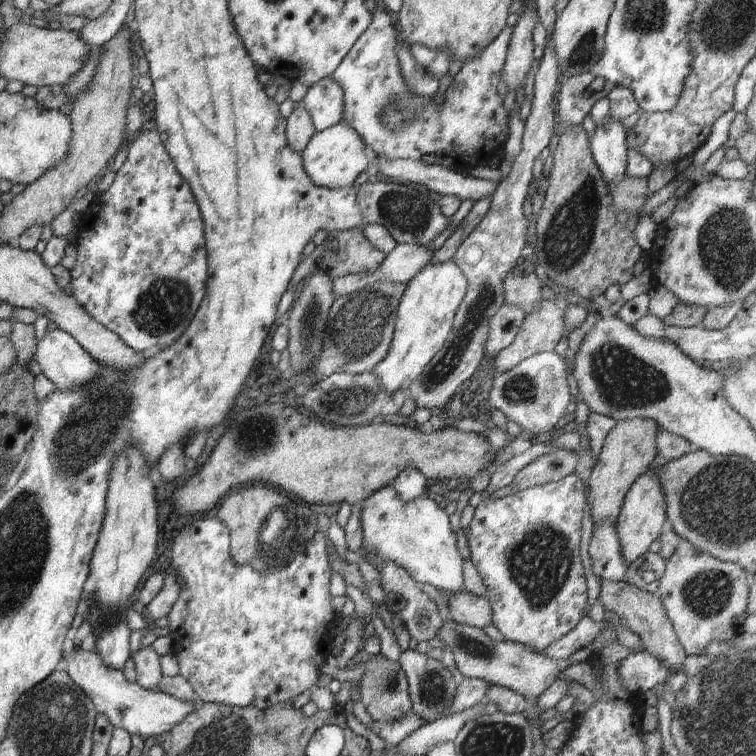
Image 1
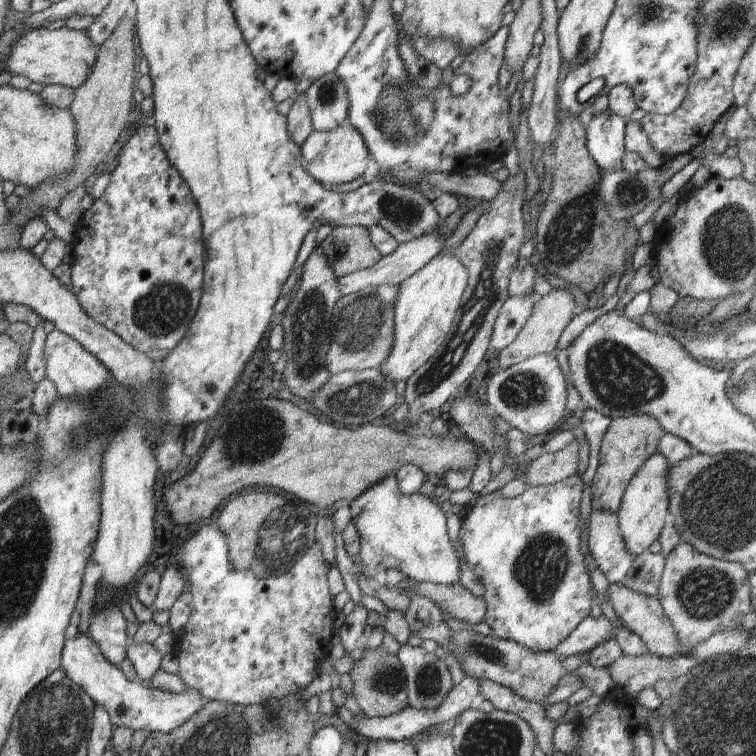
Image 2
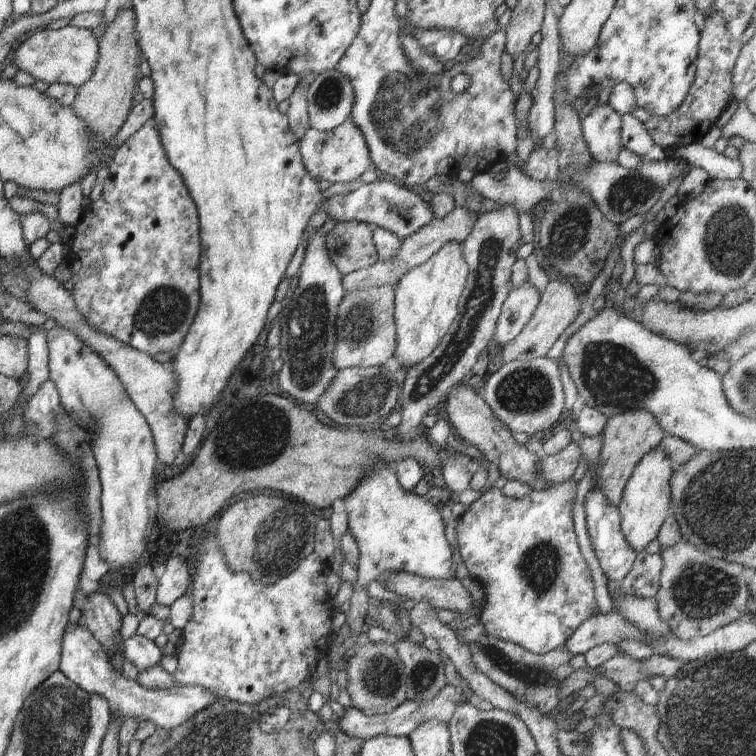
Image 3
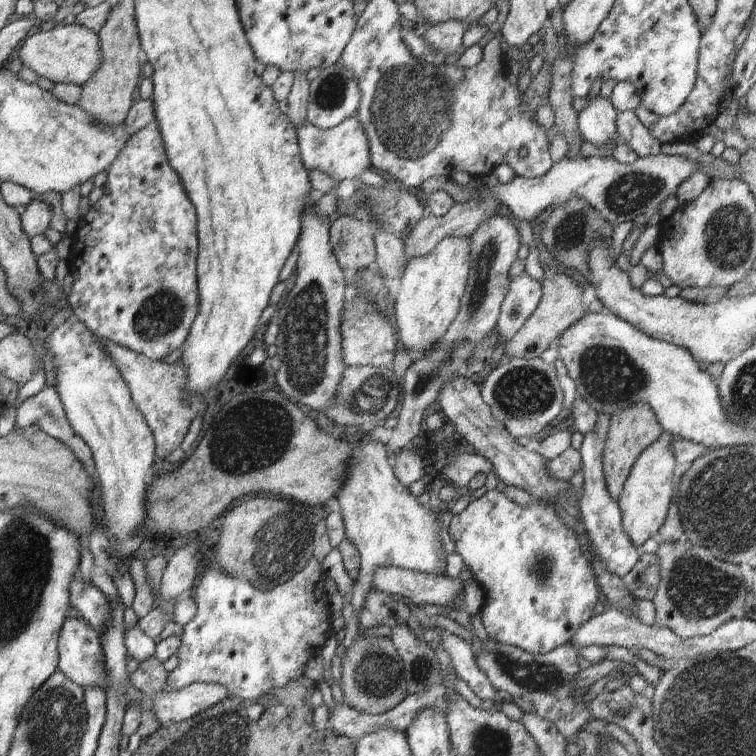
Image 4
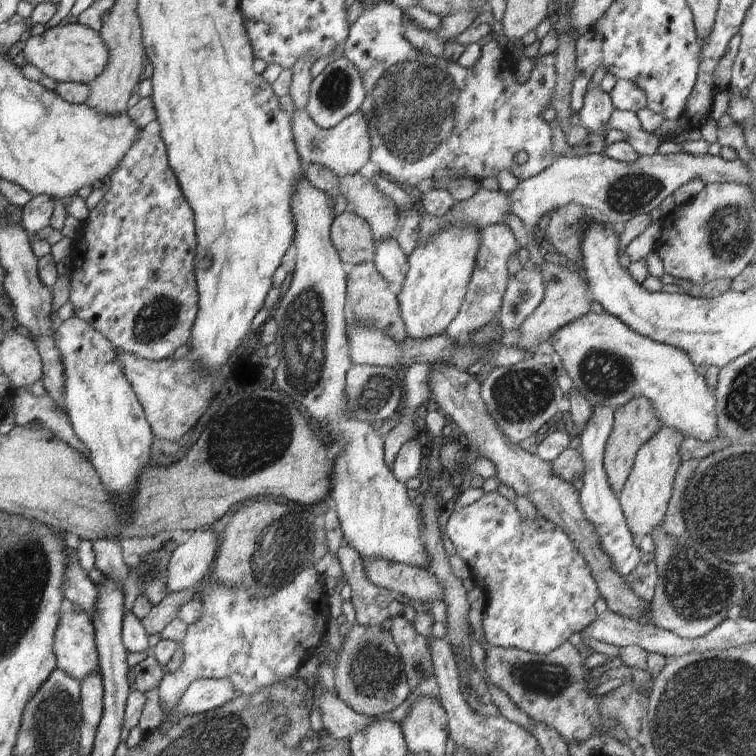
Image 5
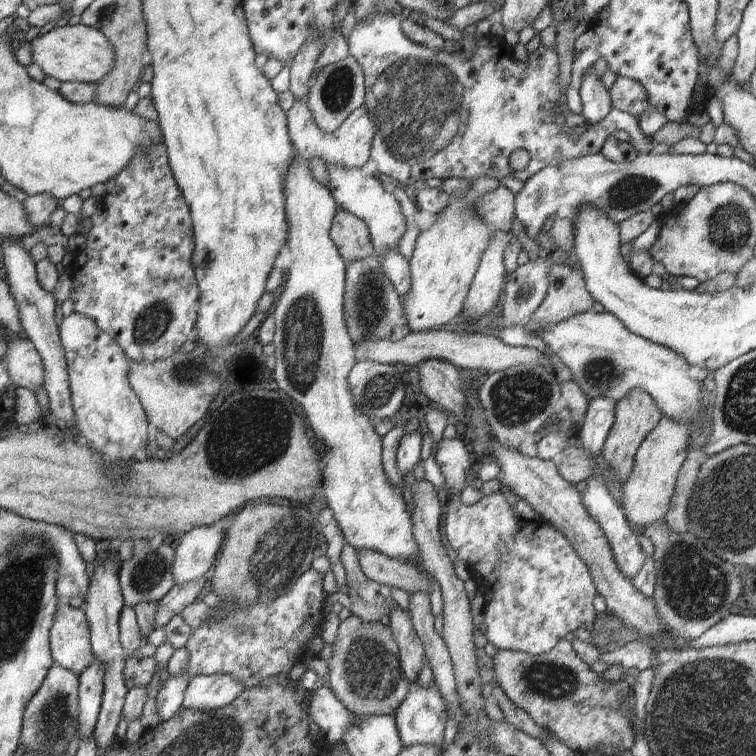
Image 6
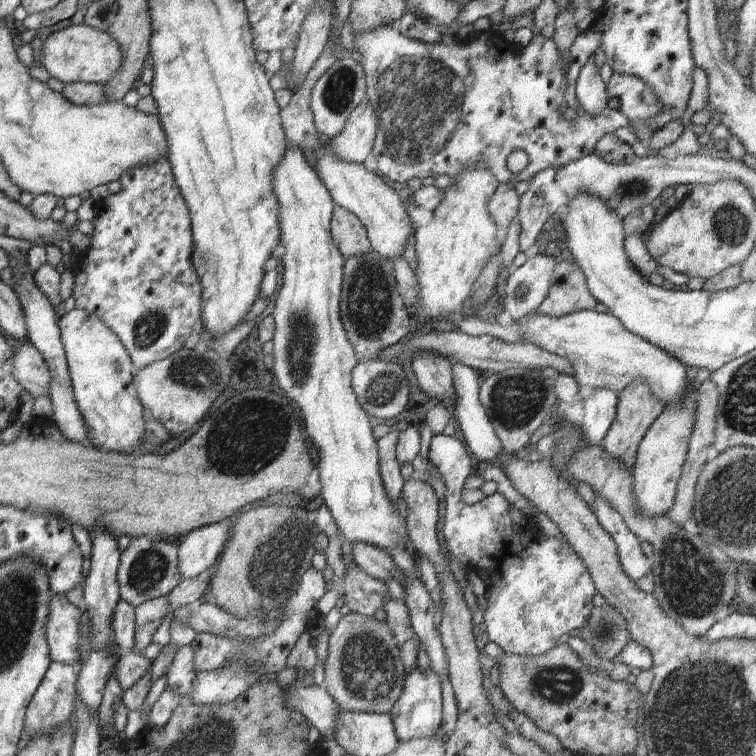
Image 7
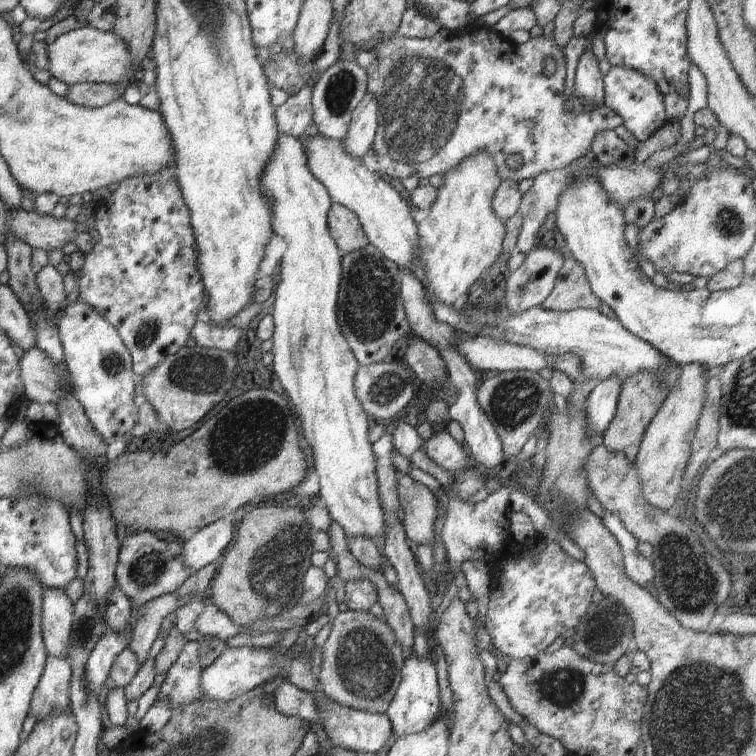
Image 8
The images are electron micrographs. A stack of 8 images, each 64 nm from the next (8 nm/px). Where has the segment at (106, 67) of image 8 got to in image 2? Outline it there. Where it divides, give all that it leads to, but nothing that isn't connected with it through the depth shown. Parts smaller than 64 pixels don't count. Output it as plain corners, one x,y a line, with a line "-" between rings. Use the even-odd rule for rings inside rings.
66,26
54,30
30,29
12,47
4,71
10,72
12,76
21,74
38,84
64,85
73,89
84,84
90,76
98,50
98,46
85,31
80,32

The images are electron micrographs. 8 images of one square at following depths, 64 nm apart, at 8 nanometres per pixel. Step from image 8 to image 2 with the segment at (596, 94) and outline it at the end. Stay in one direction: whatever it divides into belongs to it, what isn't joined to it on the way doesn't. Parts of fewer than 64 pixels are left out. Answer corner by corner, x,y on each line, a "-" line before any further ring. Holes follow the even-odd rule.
609,108
604,112
594,115
588,126
585,127
587,149
590,156
596,161
600,169
605,171
617,171
624,169
622,166
625,150
625,120
613,113

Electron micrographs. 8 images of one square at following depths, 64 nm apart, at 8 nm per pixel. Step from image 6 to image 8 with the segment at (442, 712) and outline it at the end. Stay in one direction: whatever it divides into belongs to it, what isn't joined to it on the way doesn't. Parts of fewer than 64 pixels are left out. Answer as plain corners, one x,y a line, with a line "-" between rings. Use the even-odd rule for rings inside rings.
415,651
410,653
405,657
401,675
398,690
385,711
390,719
393,732
399,737
423,731
428,725
434,723
442,712
437,670
431,657
421,657

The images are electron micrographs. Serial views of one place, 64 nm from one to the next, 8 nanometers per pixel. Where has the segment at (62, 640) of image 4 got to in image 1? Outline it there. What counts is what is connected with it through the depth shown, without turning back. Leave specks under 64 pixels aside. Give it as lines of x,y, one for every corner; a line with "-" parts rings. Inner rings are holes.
74,647
66,654
68,676
88,695
94,708
118,727
127,730
131,736
152,738
170,732
197,708
199,702
178,700
164,691
143,689
136,682
129,682
121,670
107,665
96,650

